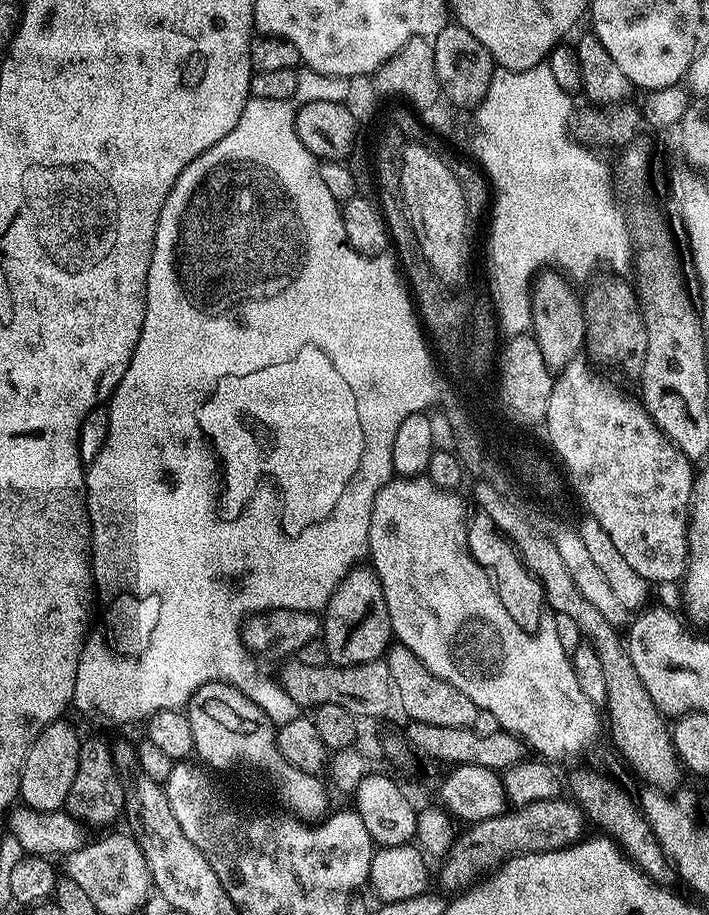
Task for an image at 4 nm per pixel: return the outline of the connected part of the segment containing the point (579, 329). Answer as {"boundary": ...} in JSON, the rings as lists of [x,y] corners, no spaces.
{"boundary":[[[544,270],[530,284],[530,332],[538,342],[538,350],[542,350],[542,358],[546,358],[546,366],[553,370],[566,367],[571,360],[581,355],[585,347],[584,335],[586,334],[581,293],[577,289],[575,292],[559,275],[563,276],[556,270]]]}

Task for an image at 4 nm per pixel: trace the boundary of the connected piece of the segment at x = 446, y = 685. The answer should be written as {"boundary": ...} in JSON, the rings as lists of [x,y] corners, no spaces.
{"boundary":[[[393,647],[387,653],[386,663],[390,670],[390,678],[394,678],[398,708],[409,716],[407,718],[409,721],[430,726],[454,726],[455,728],[472,726],[478,711],[474,702],[470,702],[470,698],[466,698],[466,694],[462,694],[462,690],[454,690],[454,686],[450,686],[450,682],[430,674],[430,670],[426,670],[422,666],[422,662],[418,662],[418,658],[414,658],[414,654],[409,648]]]}

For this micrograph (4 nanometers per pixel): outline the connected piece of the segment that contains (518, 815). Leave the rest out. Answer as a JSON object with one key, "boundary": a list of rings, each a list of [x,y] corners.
{"boundary":[[[568,798],[521,804],[504,811],[500,816],[477,820],[465,827],[468,829],[461,836],[459,833],[453,839],[452,847],[442,860],[444,865],[440,868],[439,887],[445,893],[459,894],[499,868],[509,856],[525,852],[557,852],[569,848],[585,835],[584,824],[586,817],[580,805]]]}

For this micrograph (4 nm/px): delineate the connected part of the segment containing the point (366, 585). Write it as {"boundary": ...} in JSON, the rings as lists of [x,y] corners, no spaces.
{"boundary":[[[371,567],[349,568],[322,609],[322,643],[328,655],[328,664],[345,668],[374,662],[389,651],[393,640],[382,582]]]}

